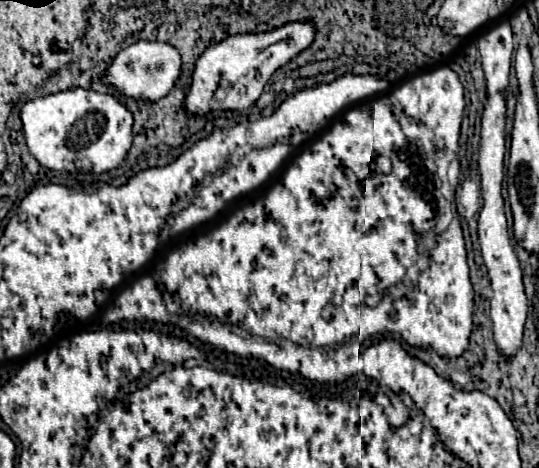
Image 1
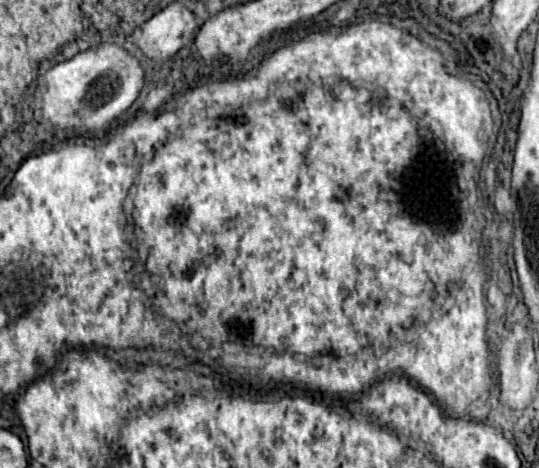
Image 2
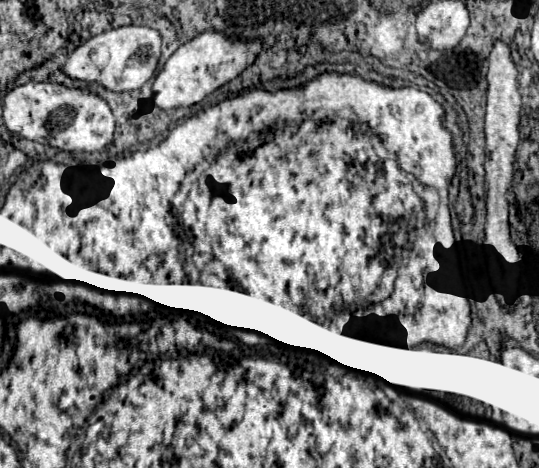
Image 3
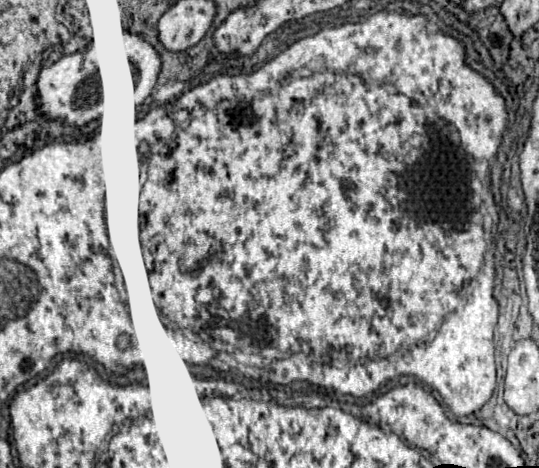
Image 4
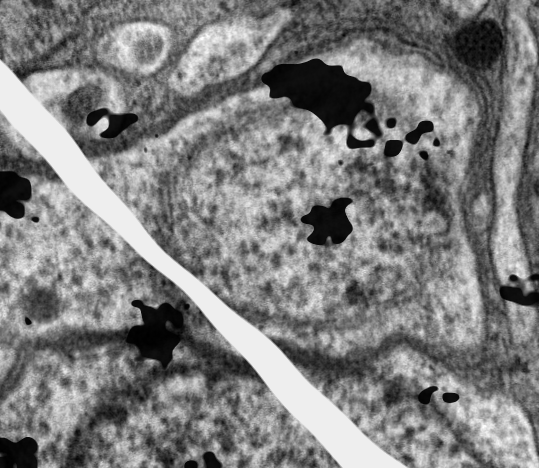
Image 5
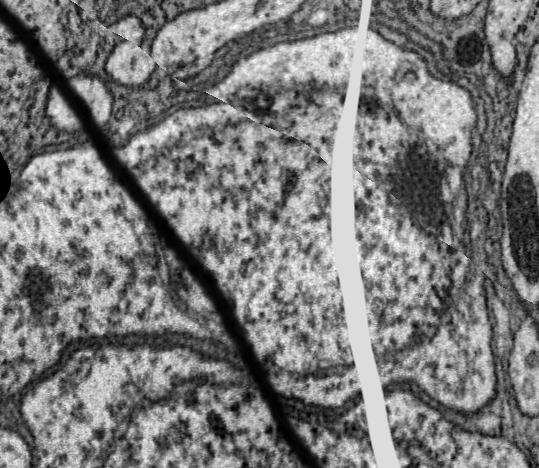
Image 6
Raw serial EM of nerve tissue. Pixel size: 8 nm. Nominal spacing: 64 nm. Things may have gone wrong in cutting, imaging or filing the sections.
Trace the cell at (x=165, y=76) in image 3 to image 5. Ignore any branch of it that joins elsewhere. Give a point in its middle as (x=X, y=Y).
(x=221, y=52)

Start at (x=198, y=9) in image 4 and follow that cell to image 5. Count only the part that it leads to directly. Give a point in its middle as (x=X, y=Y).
(x=138, y=48)

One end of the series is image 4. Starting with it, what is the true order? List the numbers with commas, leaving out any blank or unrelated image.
4, 2, 6, 1, 5, 3

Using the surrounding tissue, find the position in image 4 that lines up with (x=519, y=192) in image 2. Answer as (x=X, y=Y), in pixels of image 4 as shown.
(x=525, y=191)

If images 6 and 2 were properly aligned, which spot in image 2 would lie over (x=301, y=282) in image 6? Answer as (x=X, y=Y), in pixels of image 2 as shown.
(x=316, y=264)

